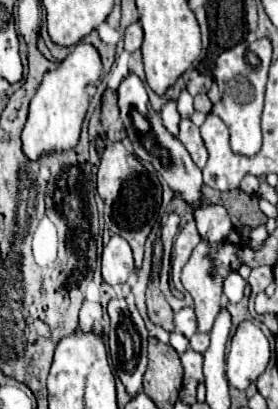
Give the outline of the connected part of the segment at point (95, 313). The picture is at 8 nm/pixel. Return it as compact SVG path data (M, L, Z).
M85 301L81 311L79 311L79 325L83 331L93 331L101 333L101 317L103 317L103 307L101 303Z

